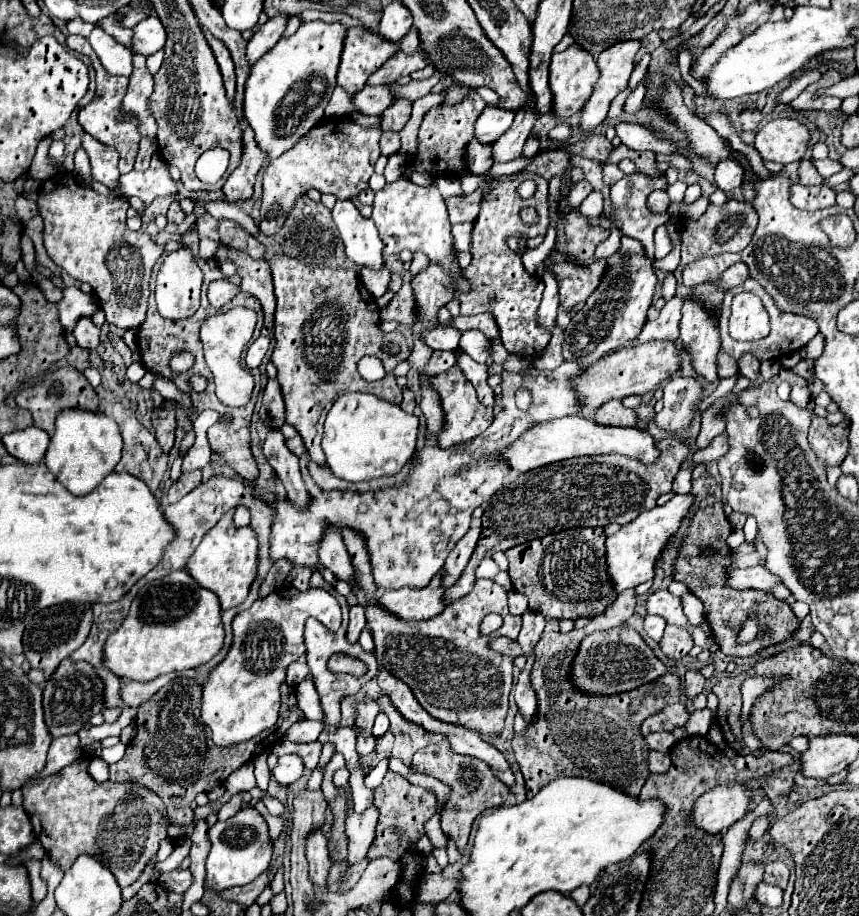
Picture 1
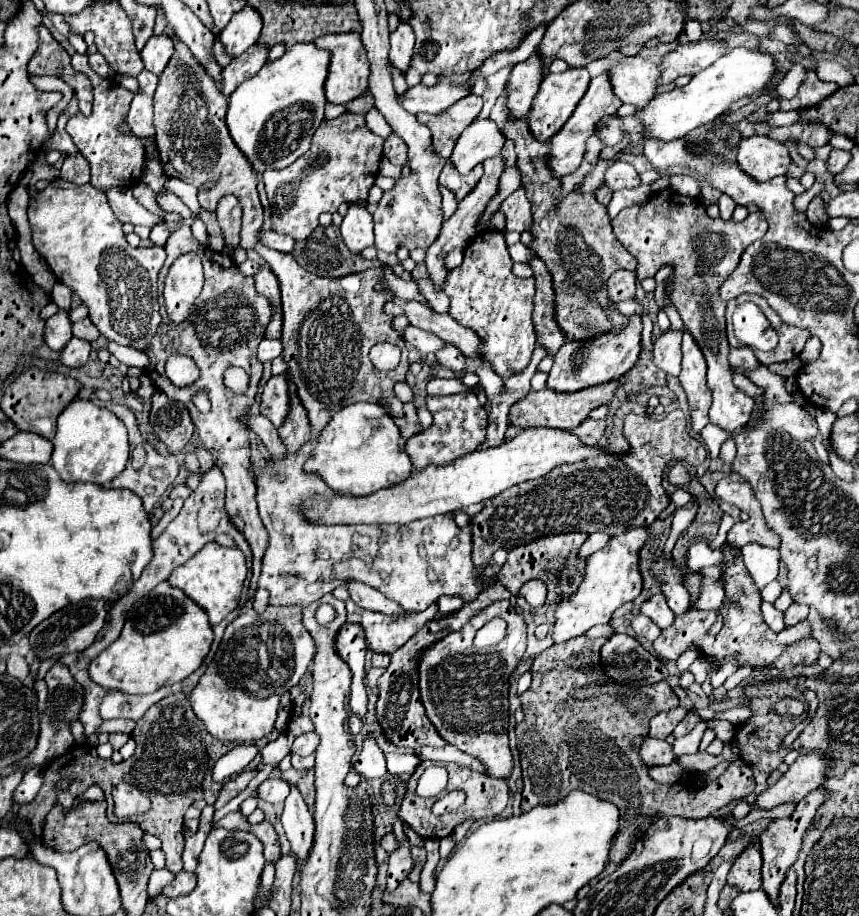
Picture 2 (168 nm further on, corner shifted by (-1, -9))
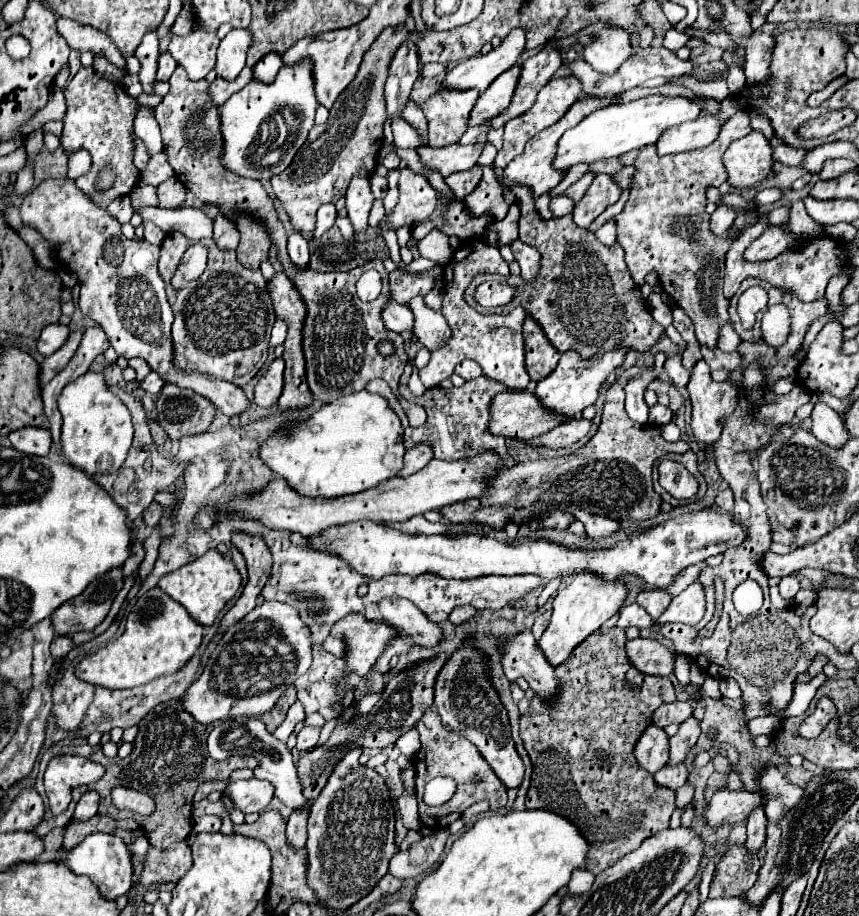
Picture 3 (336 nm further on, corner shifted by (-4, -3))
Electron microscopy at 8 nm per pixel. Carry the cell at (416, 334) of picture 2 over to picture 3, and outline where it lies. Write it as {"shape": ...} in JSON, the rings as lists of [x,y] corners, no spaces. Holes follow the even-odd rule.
{"shape":[[[390,302],[384,308],[384,324],[394,332],[412,330],[412,310],[398,302]]]}

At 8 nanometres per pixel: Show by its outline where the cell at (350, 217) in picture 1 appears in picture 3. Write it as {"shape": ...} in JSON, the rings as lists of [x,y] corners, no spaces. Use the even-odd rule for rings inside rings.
{"shape":[[[354,178],[346,192],[346,210],[354,226],[354,232],[366,232],[372,202],[374,202],[374,196],[372,196],[368,178]]]}

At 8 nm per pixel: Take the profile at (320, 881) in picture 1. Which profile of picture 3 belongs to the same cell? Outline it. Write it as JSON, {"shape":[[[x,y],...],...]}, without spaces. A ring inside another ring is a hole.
{"shape":[[[224,720],[220,722],[208,736],[208,752],[214,760],[224,760],[228,756],[238,756],[238,754],[252,754],[258,758],[258,768],[256,768],[256,778],[264,778],[276,786],[274,796],[280,798],[286,806],[294,810],[304,810],[308,806],[308,800],[302,794],[300,778],[296,774],[296,766],[292,762],[292,754],[286,748],[286,744],[278,742],[260,720]]]}

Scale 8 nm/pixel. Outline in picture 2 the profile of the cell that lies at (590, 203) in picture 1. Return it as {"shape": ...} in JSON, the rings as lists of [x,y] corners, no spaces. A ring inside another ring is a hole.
{"shape":[[[617,160],[615,164],[611,164],[607,170],[605,170],[605,182],[607,186],[615,192],[615,190],[621,190],[621,188],[629,188],[629,186],[639,186],[639,174],[635,172],[633,166],[629,166],[627,162],[621,162]]]}

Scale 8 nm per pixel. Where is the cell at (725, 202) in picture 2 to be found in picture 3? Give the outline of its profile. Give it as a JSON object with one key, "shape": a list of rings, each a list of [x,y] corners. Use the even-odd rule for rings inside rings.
{"shape":[[[718,206],[712,212],[712,230],[716,230],[716,234],[724,234],[736,220],[736,208],[732,206]]]}

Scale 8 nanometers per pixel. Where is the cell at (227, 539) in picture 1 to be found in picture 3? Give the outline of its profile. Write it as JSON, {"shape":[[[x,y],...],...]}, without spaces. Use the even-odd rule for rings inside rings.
{"shape":[[[212,548],[204,556],[196,558],[194,562],[184,564],[182,568],[162,576],[158,586],[166,594],[170,594],[176,602],[180,602],[200,624],[212,626],[212,622],[216,620],[220,610],[226,606],[226,602],[234,598],[234,594],[238,592],[240,584],[242,584],[242,576],[236,570],[234,562],[228,560],[226,556],[222,556],[216,548]]]}

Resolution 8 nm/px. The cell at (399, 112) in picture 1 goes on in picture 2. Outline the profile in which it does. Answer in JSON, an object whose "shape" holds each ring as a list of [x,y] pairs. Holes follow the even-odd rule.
{"shape":[[[389,136],[385,140],[385,148],[383,148],[383,154],[385,158],[391,162],[391,164],[399,164],[403,166],[407,162],[407,148],[403,144],[403,140],[399,136]]]}

